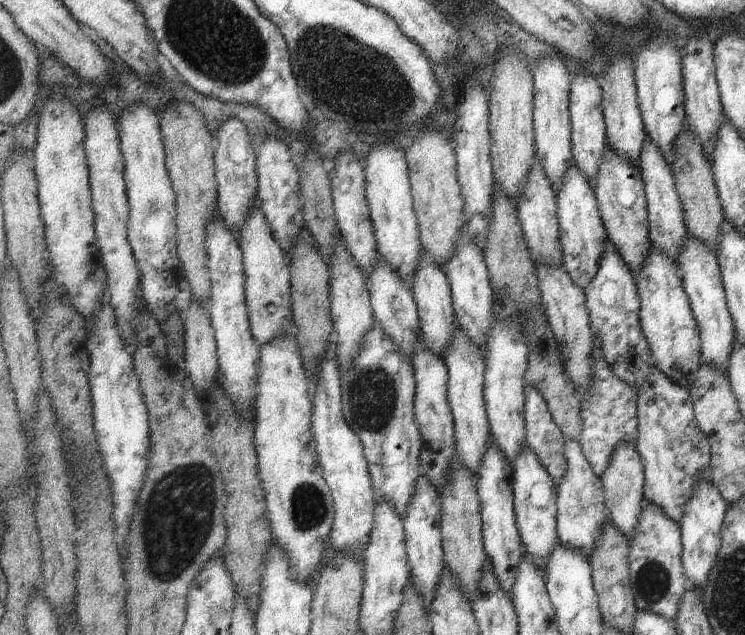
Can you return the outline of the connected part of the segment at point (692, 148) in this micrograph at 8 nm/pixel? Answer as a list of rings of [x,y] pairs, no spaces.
[[[685,126],[677,134],[677,138],[673,140],[673,149],[669,154],[665,154],[664,158],[670,168],[675,191],[681,202],[686,232],[689,232],[695,240],[703,242],[707,248],[711,248],[711,251],[714,252],[717,240],[719,240],[719,224],[721,224],[723,216],[712,176],[711,164],[703,154],[699,138],[695,138],[695,134]]]

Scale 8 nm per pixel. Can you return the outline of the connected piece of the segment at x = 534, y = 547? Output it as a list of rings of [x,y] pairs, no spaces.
[[[523,444],[521,454],[517,456],[514,466],[514,506],[516,508],[517,526],[520,528],[524,553],[535,560],[541,570],[547,571],[547,562],[553,550],[560,544],[558,534],[558,485],[541,464],[541,458],[531,450],[531,446]]]

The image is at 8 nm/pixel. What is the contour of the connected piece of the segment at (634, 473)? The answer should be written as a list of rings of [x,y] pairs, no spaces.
[[[619,442],[613,450],[608,469],[601,474],[601,482],[604,482],[605,508],[609,510],[611,524],[619,530],[619,534],[625,534],[625,538],[631,538],[640,518],[641,504],[644,499],[644,464],[633,442]]]

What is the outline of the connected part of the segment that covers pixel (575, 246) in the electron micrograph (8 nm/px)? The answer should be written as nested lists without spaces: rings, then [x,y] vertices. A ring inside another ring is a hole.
[[[573,163],[563,185],[558,191],[558,218],[561,226],[561,244],[563,246],[563,265],[567,268],[571,279],[581,289],[585,288],[597,272],[599,258],[603,252],[603,242],[607,239],[603,220],[600,218],[599,204],[595,190],[577,164]]]

